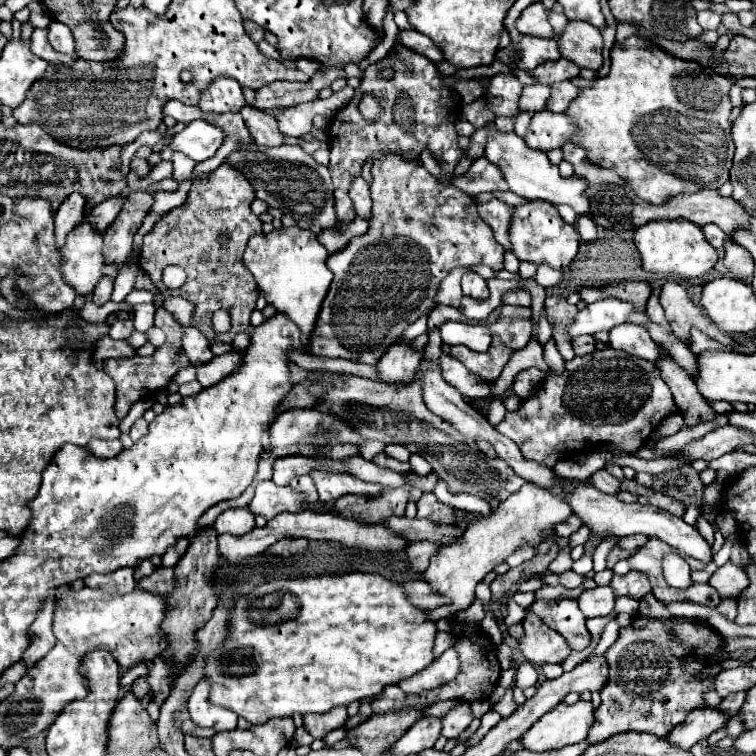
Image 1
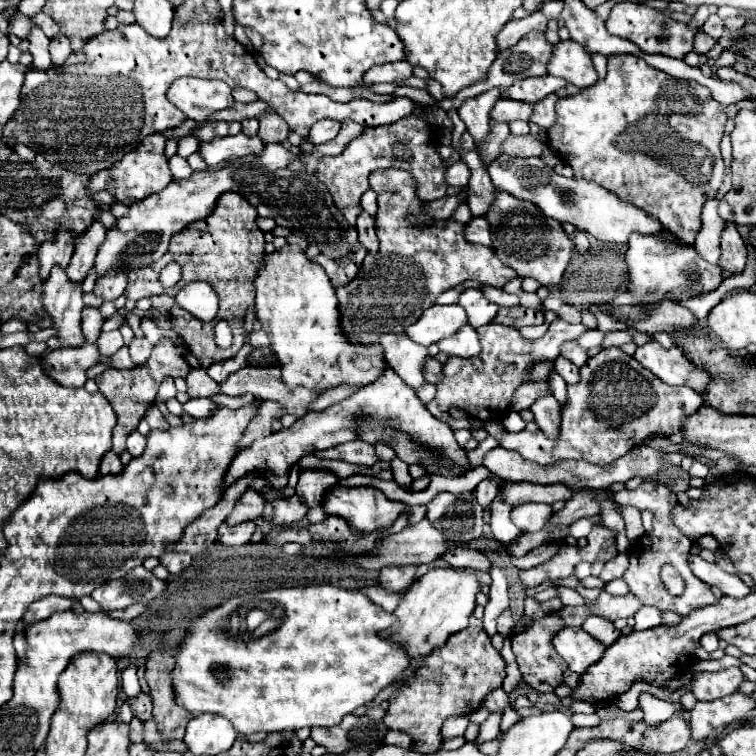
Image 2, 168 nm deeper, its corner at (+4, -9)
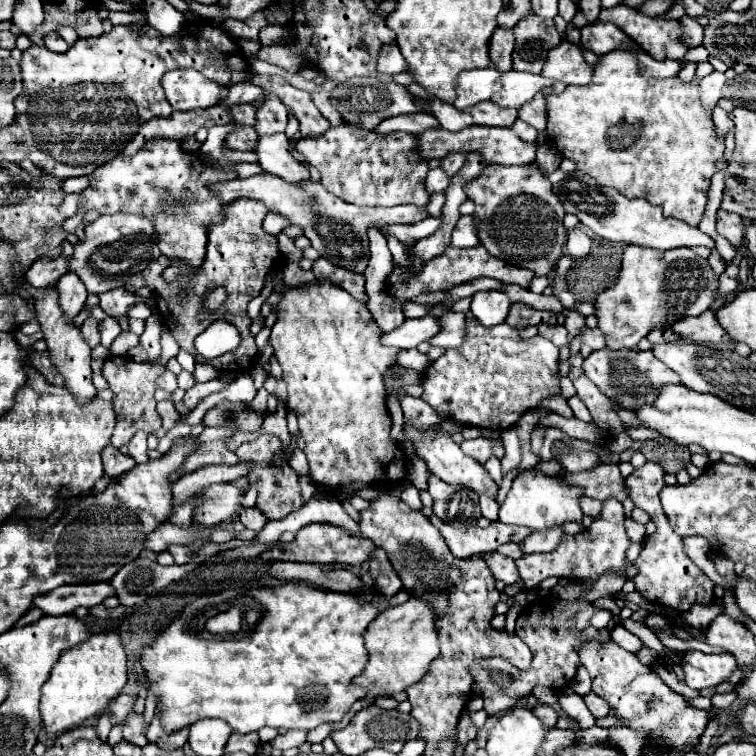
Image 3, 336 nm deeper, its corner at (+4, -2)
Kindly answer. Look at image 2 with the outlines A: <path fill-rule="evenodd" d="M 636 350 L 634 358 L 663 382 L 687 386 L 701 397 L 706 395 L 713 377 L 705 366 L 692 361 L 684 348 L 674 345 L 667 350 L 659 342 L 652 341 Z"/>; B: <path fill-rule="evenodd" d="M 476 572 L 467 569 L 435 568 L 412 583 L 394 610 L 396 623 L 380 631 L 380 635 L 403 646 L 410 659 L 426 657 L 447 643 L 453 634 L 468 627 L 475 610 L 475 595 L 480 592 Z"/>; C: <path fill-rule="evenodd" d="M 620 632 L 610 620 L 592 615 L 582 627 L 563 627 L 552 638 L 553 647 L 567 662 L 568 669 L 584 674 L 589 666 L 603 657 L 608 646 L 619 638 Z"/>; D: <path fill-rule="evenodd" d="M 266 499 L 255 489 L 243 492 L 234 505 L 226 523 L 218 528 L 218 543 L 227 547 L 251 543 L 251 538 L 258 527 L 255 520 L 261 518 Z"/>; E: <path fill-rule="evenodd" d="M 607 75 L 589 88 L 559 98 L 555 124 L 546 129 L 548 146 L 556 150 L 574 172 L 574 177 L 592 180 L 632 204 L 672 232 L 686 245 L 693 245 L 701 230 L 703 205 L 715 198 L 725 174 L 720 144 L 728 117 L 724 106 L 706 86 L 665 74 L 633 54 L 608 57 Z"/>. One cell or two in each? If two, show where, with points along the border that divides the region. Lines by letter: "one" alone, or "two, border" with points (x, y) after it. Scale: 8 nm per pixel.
A: one
B: one
C: two, border (581, 627), (594, 637), (607, 646)
D: two, border (253, 521), (243, 521), (234, 525), (225, 523)
E: one

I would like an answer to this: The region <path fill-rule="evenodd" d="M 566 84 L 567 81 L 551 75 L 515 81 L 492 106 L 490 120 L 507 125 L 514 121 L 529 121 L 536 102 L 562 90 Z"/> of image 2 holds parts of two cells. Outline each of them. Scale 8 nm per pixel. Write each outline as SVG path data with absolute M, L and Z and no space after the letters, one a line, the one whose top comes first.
M551 75L529 77L529 79L515 81L511 87L502 93L502 97L535 105L536 102L546 98L547 95L562 90L566 84L568 84L567 81Z
M499 98L490 112L490 120L509 124L514 121L529 121L534 105L527 102L516 102L508 98Z

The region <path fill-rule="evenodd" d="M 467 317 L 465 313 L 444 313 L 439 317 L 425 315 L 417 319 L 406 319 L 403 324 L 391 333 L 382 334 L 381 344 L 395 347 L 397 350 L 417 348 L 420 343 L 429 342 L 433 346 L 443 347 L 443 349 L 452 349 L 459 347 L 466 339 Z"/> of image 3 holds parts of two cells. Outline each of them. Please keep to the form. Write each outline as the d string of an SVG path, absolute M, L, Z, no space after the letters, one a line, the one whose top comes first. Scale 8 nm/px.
M444 313L440 316L441 332L428 341L431 345L452 349L459 347L466 339L467 317L465 313Z
M425 315L417 319L406 319L403 324L391 333L382 334L381 344L395 347L397 350L417 348L420 343L431 341L441 332L439 317Z

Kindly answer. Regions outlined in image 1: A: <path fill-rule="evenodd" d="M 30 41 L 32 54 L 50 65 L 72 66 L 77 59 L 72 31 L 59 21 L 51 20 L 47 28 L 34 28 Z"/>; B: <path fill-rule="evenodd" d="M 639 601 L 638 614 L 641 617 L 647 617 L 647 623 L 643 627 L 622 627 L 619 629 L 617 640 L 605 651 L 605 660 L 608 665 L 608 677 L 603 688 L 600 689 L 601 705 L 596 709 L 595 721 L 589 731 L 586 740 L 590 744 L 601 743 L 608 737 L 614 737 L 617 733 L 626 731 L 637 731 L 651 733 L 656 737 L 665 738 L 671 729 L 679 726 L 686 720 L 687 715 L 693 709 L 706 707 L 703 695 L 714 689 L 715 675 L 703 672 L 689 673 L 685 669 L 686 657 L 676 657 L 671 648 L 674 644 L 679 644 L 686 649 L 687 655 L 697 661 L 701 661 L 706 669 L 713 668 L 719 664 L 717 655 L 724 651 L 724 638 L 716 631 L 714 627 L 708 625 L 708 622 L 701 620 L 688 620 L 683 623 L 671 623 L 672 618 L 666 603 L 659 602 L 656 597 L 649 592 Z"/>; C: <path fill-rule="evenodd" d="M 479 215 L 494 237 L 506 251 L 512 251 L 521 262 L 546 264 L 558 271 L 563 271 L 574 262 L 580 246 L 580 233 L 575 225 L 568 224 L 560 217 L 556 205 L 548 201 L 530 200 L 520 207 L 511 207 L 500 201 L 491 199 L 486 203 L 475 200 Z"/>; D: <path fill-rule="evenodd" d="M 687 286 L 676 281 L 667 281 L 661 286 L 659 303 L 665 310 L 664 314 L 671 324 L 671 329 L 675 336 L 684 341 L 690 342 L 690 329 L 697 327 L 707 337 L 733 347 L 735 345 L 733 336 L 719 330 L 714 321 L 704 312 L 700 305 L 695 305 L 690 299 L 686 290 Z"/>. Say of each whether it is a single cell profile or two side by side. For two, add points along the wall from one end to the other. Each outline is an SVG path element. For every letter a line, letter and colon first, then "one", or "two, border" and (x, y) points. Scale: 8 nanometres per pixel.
A: two, border (46, 28), (46, 39), (56, 50), (73, 54)
B: one
C: two, border (514, 208), (511, 214), (510, 228), (507, 233), (512, 250)
D: one

